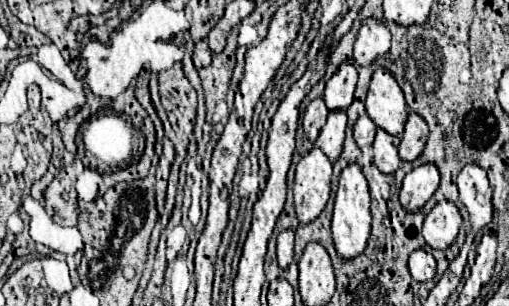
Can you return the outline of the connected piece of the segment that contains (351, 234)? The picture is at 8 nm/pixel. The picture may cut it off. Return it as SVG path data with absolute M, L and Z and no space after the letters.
M349 163L341 171L341 177L339 177L339 189L337 189L335 209L333 209L333 219L331 219L331 231L333 231L333 241L335 241L337 253L347 259L357 257L367 245L369 229L371 229L371 213L369 213L367 179L365 179L359 163Z

